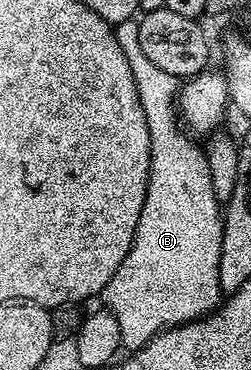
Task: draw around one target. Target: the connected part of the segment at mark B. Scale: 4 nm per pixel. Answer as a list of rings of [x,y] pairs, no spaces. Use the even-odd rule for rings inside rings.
[[[132,17],[114,24],[114,29],[117,45],[121,45],[121,53],[125,53],[129,69],[133,72],[141,109],[145,109],[145,125],[149,125],[151,146],[151,172],[133,245],[101,293],[101,299],[107,302],[104,303],[106,310],[111,311],[113,317],[117,317],[117,325],[121,325],[123,347],[133,352],[140,351],[154,335],[170,327],[192,323],[194,319],[210,315],[218,308],[221,302],[219,258],[223,252],[223,215],[221,204],[213,193],[213,181],[204,148],[194,143],[195,139],[185,130],[177,110],[181,80],[173,73],[165,73],[165,69],[160,69],[142,51],[138,18]]]

